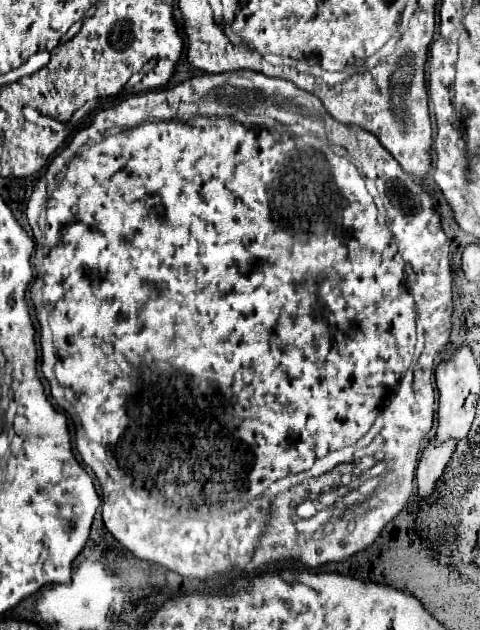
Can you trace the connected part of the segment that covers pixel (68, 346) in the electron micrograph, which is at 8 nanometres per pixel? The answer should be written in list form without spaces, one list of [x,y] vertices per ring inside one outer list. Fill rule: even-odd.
[[[236,70],[236,72],[226,72],[226,74],[200,74],[200,76],[194,76],[174,88],[164,88],[164,90],[152,90],[152,92],[144,92],[144,94],[136,94],[136,96],[128,96],[124,102],[120,102],[118,106],[114,108],[108,108],[108,110],[102,110],[96,114],[94,122],[80,130],[56,156],[54,160],[50,162],[46,174],[38,180],[38,184],[34,186],[33,192],[30,196],[30,202],[26,206],[26,217],[28,224],[32,229],[32,236],[34,236],[34,242],[36,242],[36,248],[34,248],[34,270],[36,270],[36,277],[30,283],[29,286],[29,298],[35,311],[35,316],[40,322],[40,346],[42,346],[42,374],[46,376],[46,380],[50,382],[52,386],[52,396],[56,400],[56,404],[68,412],[72,418],[74,418],[74,424],[76,424],[76,448],[82,456],[82,460],[94,470],[100,486],[102,486],[102,516],[104,516],[104,526],[108,528],[108,532],[124,546],[128,548],[134,556],[138,556],[140,560],[148,560],[148,562],[156,562],[172,572],[178,572],[180,576],[188,576],[188,578],[208,578],[208,576],[214,576],[214,574],[224,574],[224,572],[230,572],[232,568],[236,570],[236,574],[245,574],[247,576],[253,576],[249,574],[253,571],[258,572],[262,568],[268,568],[272,566],[274,562],[292,562],[292,560],[298,560],[300,564],[308,566],[308,568],[318,568],[322,564],[328,564],[328,562],[342,562],[342,560],[348,560],[352,554],[356,552],[362,552],[364,548],[368,548],[376,538],[378,534],[382,532],[382,528],[404,508],[404,504],[408,502],[410,498],[410,492],[412,492],[412,484],[414,484],[414,478],[416,473],[416,464],[418,464],[418,456],[420,456],[420,442],[422,438],[430,432],[432,428],[432,422],[434,422],[434,386],[433,377],[435,371],[435,358],[444,350],[448,338],[450,338],[450,328],[452,328],[452,272],[450,272],[450,240],[448,236],[442,230],[440,226],[440,214],[434,210],[434,202],[432,198],[428,196],[428,192],[424,192],[422,186],[416,184],[414,176],[404,172],[402,166],[390,156],[388,150],[382,148],[382,144],[378,142],[378,138],[360,128],[360,126],[348,126],[348,124],[342,124],[338,120],[334,120],[326,108],[322,106],[322,102],[312,96],[310,92],[304,92],[300,88],[296,88],[292,82],[288,80],[280,80],[280,78],[266,78],[262,76],[260,72],[252,72],[252,70]],[[274,132],[294,132],[294,138],[288,138],[284,134],[284,138],[280,136],[280,142],[276,142],[278,136],[274,136]],[[248,208],[252,208],[252,212],[256,212],[256,208],[264,208],[264,212],[268,212],[268,216],[244,216],[244,212],[248,212]],[[356,382],[364,384],[364,388],[356,388]],[[292,392],[295,392],[295,408],[290,408],[290,414],[284,408],[284,404],[288,404],[288,396],[292,396]],[[196,414],[216,414],[216,418],[206,418],[202,420],[202,424],[198,422],[196,424]],[[210,446],[228,446],[228,454],[222,456],[218,454],[216,450],[212,450]],[[346,446],[356,446],[356,452],[352,454],[352,460],[350,462],[342,462],[342,464],[336,464],[332,470],[320,474],[322,476],[306,476],[314,464],[316,458],[322,458],[326,456],[328,452],[340,452],[344,450]],[[236,464],[252,464],[250,472],[236,472]],[[162,472],[184,472],[180,476],[168,476],[168,474],[162,474]],[[220,476],[236,476],[236,480],[220,480]]]

